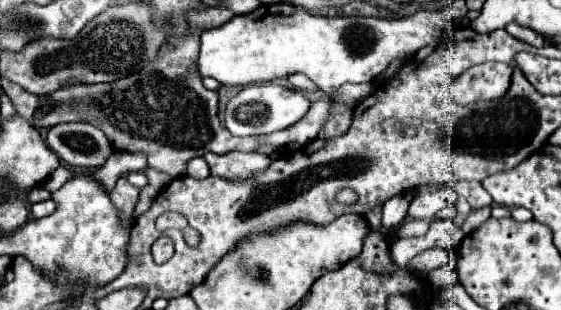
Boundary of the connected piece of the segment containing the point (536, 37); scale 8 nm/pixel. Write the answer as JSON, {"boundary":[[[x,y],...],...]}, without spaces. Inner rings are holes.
{"boundary":[[[510,23],[505,27],[505,30],[515,38],[527,42],[537,48],[541,48],[545,45],[543,37],[528,27]]]}

